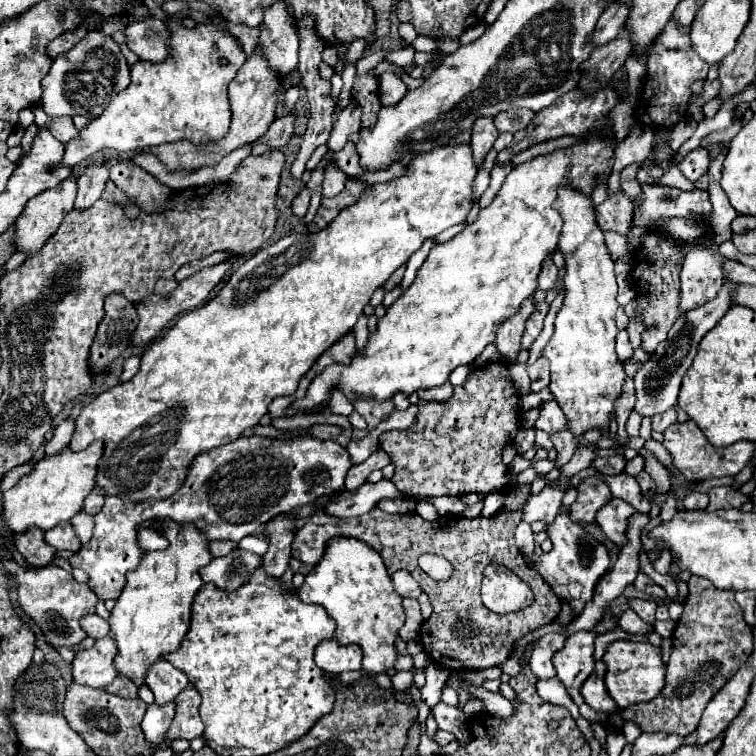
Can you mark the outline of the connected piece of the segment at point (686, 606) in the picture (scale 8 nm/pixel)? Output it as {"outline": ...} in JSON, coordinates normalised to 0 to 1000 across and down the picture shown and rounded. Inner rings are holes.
{"outline":[[[914,763],[909,771],[911,787],[903,798],[903,813],[890,835],[890,864],[882,877],[880,909],[858,930],[843,930],[824,938],[821,946],[806,946],[813,964],[821,962],[824,954],[840,951],[840,956],[858,970],[917,970],[935,930],[996,861],[996,837],[983,819],[983,806],[975,800],[972,784],[948,779],[933,763]]]}

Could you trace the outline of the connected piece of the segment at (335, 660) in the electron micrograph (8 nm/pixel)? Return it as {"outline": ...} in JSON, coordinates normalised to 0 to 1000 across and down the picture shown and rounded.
{"outline":[[[430,845],[417,858],[417,877],[440,893],[451,888],[475,888],[478,872],[480,864],[475,853],[451,853],[446,845]]]}

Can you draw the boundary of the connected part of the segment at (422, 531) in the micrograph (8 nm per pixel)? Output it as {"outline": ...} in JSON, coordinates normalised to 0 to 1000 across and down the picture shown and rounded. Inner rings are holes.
{"outline":[[[425,657],[419,663],[419,679],[390,705],[390,713],[385,718],[385,734],[401,745],[417,747],[433,721],[433,713],[440,708],[464,708],[488,724],[493,724],[509,742],[512,755],[528,755],[538,753],[557,779],[567,787],[567,795],[573,800],[573,813],[560,827],[557,851],[562,861],[570,866],[570,872],[591,882],[597,888],[615,885],[644,885],[657,882],[673,869],[673,858],[679,858],[679,848],[689,845],[692,840],[724,827],[724,821],[731,821],[742,811],[742,795],[731,787],[721,766],[705,753],[697,750],[697,742],[692,731],[684,726],[679,702],[684,692],[689,689],[689,676],[663,676],[655,684],[631,684],[631,687],[615,687],[615,684],[581,684],[578,689],[562,689],[552,679],[536,679],[522,687],[515,687],[515,681],[504,673],[493,673],[485,681],[478,684],[435,684],[425,671],[438,657]],[[560,731],[573,731],[589,737],[599,747],[599,761],[589,771],[575,771],[570,763],[565,763],[554,747],[552,739]],[[647,745],[671,750],[673,755],[694,755],[694,763],[702,763],[702,782],[708,787],[708,795],[694,803],[694,808],[673,811],[673,813],[657,813],[652,808],[639,806],[636,800],[636,766],[639,755]],[[626,840],[623,845],[618,845]],[[618,856],[618,858],[615,858]]]}

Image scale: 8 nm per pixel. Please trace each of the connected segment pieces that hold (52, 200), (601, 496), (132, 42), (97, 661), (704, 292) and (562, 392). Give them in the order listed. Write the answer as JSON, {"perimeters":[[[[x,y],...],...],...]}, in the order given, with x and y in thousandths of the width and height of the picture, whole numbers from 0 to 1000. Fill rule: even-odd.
{"perimeters":[[[[94,231],[86,239],[81,239],[81,245],[70,247],[70,250],[62,250],[60,255],[44,261],[44,266],[38,266],[38,271],[33,274],[33,282],[22,290],[22,306],[20,306],[22,332],[36,335],[38,340],[44,335],[52,335],[54,327],[65,319],[65,313],[78,303],[83,287],[97,276],[99,255],[102,255],[102,234]]],[[[776,631],[763,644],[763,660],[753,673],[753,684],[766,694],[784,694],[787,681],[795,671],[800,671],[811,660],[808,647],[798,636],[798,631]]],[[[192,25],[171,30],[165,38],[168,62],[192,81],[210,83],[221,75],[221,52],[224,41],[210,25]]],[[[147,840],[128,845],[126,853],[115,861],[104,861],[97,872],[97,901],[136,911],[155,896],[149,872],[155,866],[155,853]]],[[[919,321],[919,329],[914,335],[909,335],[903,356],[901,356],[901,409],[911,411],[922,403],[930,403],[933,398],[938,398],[938,393],[946,393],[954,382],[954,377],[959,374],[956,366],[956,345],[954,340],[948,340],[940,329],[925,329]]],[[[747,247],[747,250],[739,250],[734,276],[745,287],[739,329],[747,337],[747,356],[750,356],[747,372],[745,372],[747,374],[747,398],[737,414],[734,438],[731,438],[726,456],[718,464],[718,472],[724,472],[729,478],[726,515],[731,520],[731,528],[739,533],[742,544],[747,546],[750,567],[758,573],[758,578],[766,589],[769,578],[782,567],[792,567],[798,573],[806,570],[806,562],[813,554],[813,530],[824,520],[827,491],[813,467],[813,446],[816,446],[813,411],[819,406],[819,401],[813,398],[816,374],[813,374],[813,361],[811,361],[811,345],[806,345],[806,332],[800,329],[798,308],[795,308],[795,303],[790,303],[790,295],[787,295],[787,279],[784,279],[782,263],[763,255],[761,250]]]]}

